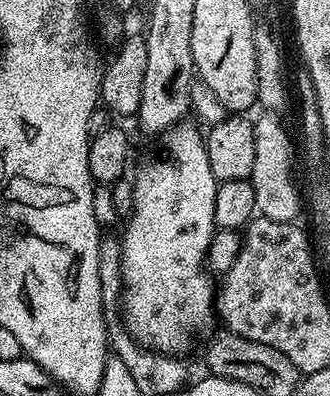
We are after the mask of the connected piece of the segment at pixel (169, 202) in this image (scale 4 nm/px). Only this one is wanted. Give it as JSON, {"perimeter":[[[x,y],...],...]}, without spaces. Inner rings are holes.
{"perimeter":[[[182,122],[176,128],[164,133],[165,148],[169,151],[169,160],[149,160],[141,169],[138,170],[137,176],[132,177],[133,182],[133,212],[127,217],[129,224],[125,228],[125,234],[121,239],[121,286],[123,295],[119,305],[120,311],[125,311],[125,321],[123,327],[142,349],[150,352],[159,352],[167,356],[180,357],[180,352],[185,352],[193,344],[193,336],[200,332],[205,332],[215,324],[215,280],[207,267],[207,257],[209,254],[209,243],[217,228],[215,222],[215,194],[219,181],[215,174],[211,174],[211,162],[207,162],[207,150],[205,149],[205,138],[202,129],[196,123]]]}

